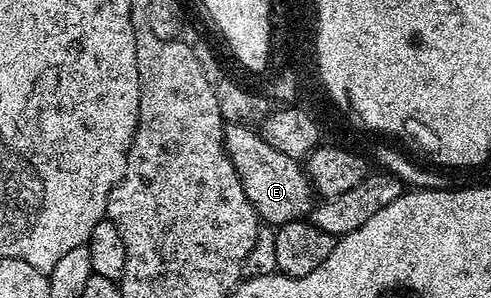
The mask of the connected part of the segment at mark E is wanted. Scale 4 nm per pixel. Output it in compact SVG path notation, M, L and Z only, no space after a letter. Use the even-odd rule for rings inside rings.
M247 124L228 125L223 132L223 147L227 149L245 194L264 223L278 228L287 222L298 221L314 210L317 195L306 169L296 159L285 156L285 152L277 152L258 129Z

